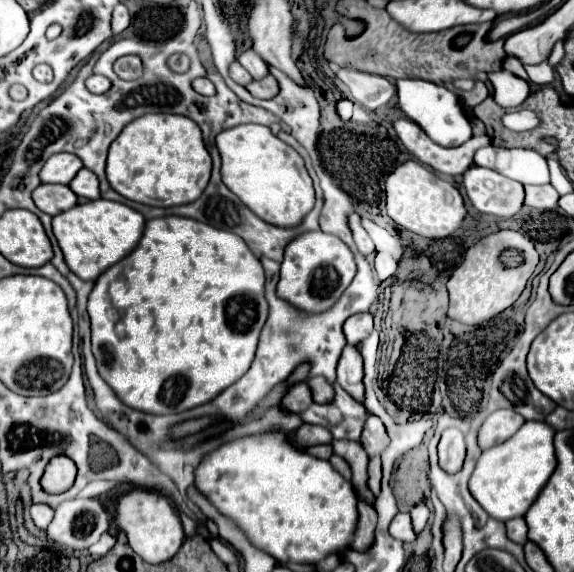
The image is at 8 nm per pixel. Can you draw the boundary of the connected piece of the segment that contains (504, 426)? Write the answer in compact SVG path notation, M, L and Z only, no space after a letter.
M510 409L494 411L484 419L484 423L478 429L480 449L490 449L498 443L504 443L518 431L518 427L522 427L522 423L524 419L516 411L510 411Z

